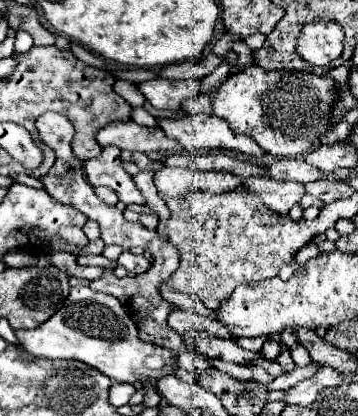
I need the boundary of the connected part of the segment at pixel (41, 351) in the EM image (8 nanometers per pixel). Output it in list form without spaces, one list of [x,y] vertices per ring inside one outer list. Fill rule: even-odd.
[[[88,286],[70,288],[70,296],[66,298],[64,306],[50,320],[34,330],[18,330],[16,336],[22,348],[32,356],[80,360],[106,374],[112,382],[134,384],[144,380],[160,380],[174,374],[178,368],[176,352],[140,340],[136,324],[118,298],[92,292]]]

